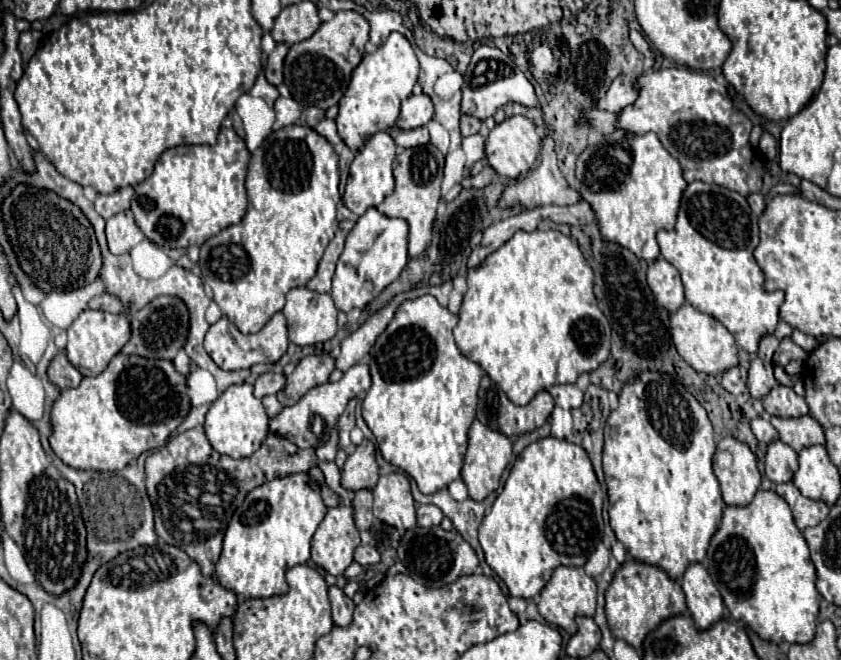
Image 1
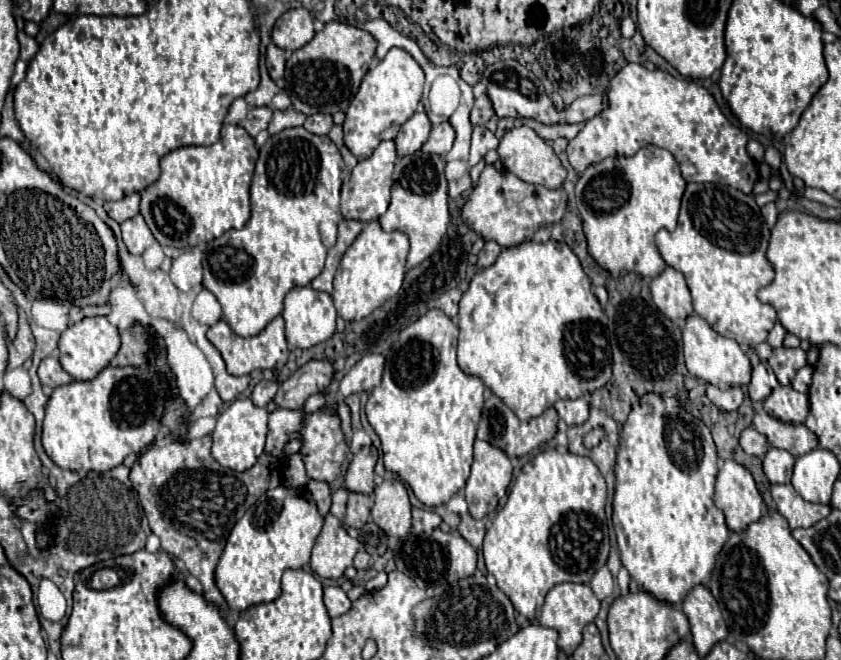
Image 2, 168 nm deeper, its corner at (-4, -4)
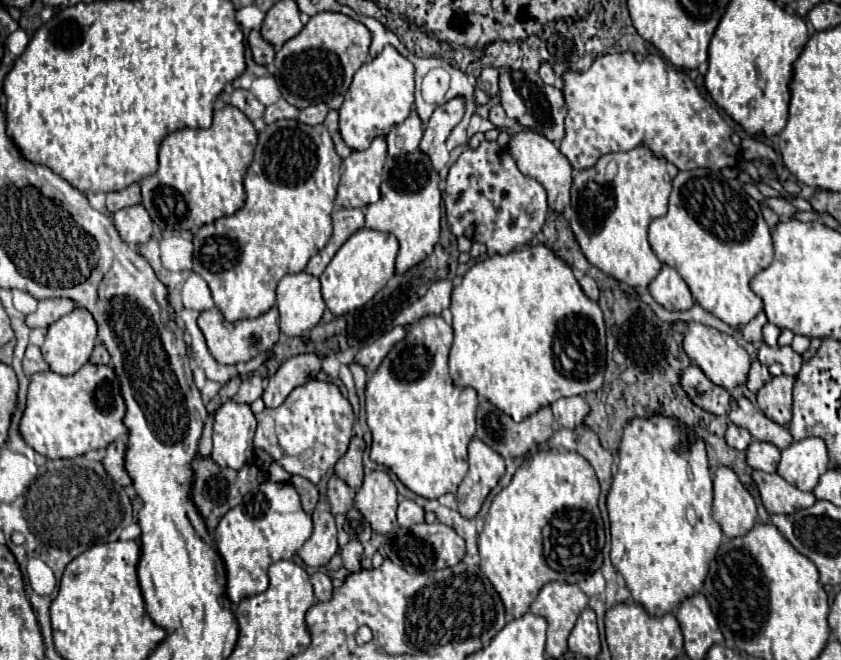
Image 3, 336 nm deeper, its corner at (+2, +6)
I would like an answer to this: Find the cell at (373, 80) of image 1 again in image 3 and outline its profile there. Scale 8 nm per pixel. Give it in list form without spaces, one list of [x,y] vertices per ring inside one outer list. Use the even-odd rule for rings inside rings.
[[[385,46],[379,56],[355,72],[345,102],[339,108],[339,130],[349,148],[365,150],[373,138],[387,136],[391,126],[401,124],[409,116],[413,106],[413,74],[415,66],[393,46]]]

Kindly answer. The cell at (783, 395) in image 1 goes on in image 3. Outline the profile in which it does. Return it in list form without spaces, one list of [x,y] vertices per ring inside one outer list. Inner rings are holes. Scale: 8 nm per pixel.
[[[777,376],[757,392],[759,408],[777,424],[789,424],[791,420],[793,382],[793,376]]]

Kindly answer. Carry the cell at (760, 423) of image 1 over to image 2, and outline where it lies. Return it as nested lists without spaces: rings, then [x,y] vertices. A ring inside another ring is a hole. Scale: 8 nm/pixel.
[[[749,426],[741,432],[739,444],[745,450],[745,454],[751,454],[751,456],[763,456],[769,450],[767,438],[763,434],[759,434],[753,426]]]

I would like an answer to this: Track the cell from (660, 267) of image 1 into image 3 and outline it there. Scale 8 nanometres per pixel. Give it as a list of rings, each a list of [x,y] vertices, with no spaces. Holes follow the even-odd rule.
[[[663,266],[661,272],[651,280],[649,294],[665,310],[689,310],[695,304],[689,286],[681,278],[681,274],[671,266]]]

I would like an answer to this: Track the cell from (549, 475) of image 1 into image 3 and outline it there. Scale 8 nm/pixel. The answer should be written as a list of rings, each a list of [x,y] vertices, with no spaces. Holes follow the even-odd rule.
[[[539,450],[531,454],[515,472],[509,486],[505,486],[491,502],[485,518],[485,526],[478,538],[478,552],[481,556],[481,570],[499,592],[505,610],[519,618],[537,598],[539,590],[547,582],[571,582],[579,584],[591,572],[601,568],[605,532],[603,520],[597,506],[599,482],[593,466],[577,452],[569,450]]]

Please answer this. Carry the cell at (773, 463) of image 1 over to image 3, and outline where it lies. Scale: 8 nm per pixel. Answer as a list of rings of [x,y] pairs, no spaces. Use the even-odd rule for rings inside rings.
[[[751,442],[747,448],[747,464],[755,470],[763,470],[769,474],[777,472],[777,464],[781,460],[781,450],[769,442]]]

